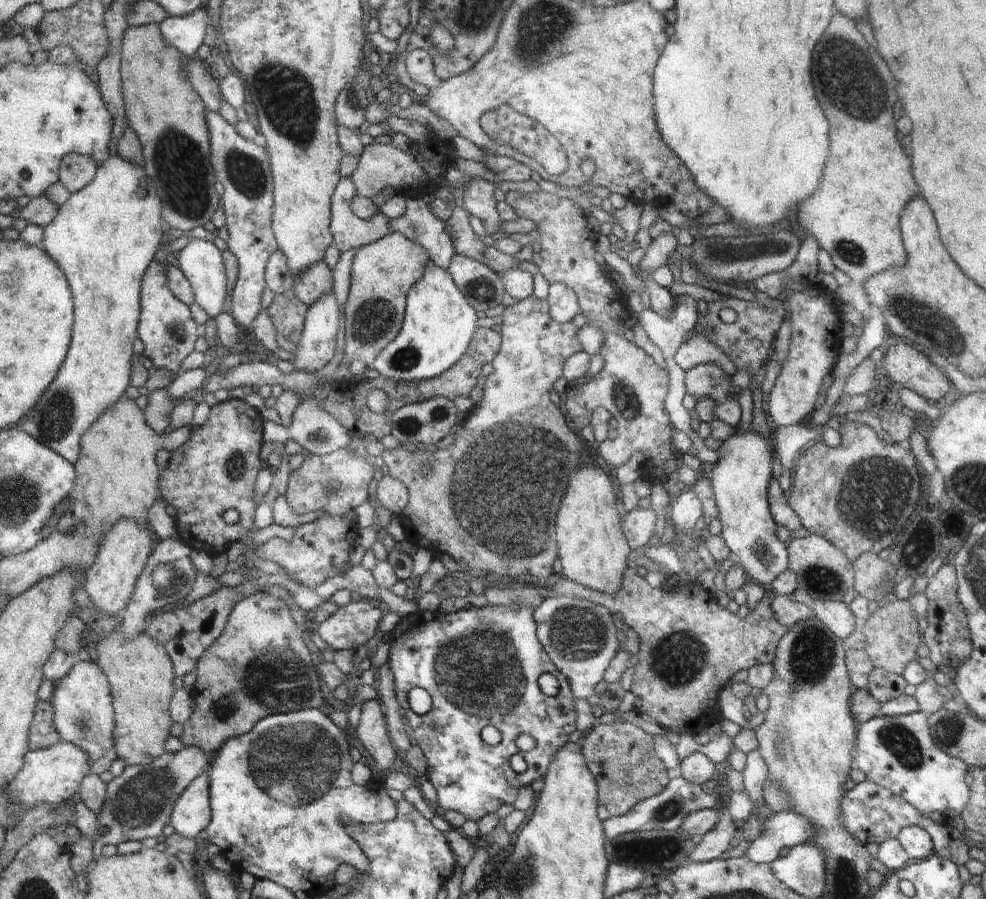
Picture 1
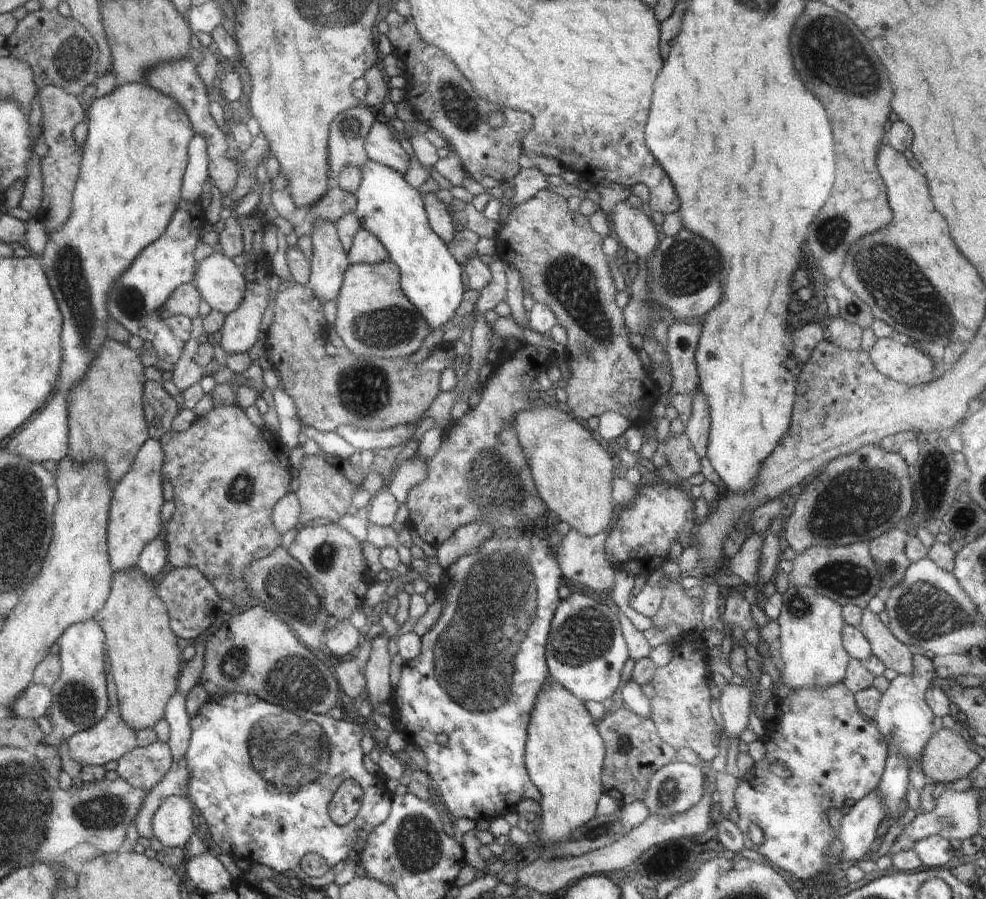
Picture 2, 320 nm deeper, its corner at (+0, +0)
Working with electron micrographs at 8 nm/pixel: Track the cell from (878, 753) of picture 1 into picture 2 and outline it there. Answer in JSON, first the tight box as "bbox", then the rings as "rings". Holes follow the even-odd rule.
{"bbox":[873,652,936,767],"rings":[[[923,652],[913,656],[913,673],[899,674],[889,681],[889,687],[883,692],[877,706],[877,713],[873,720],[878,732],[883,734],[887,746],[894,743],[901,748],[910,765],[918,759],[921,767],[921,754],[926,743],[936,730],[932,725],[933,712],[925,699],[926,689],[935,678],[935,668],[931,656]]]}

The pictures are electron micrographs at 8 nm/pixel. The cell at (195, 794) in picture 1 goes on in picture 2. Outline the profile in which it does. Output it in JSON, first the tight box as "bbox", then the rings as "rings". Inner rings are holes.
{"bbox":[153,797,196,847],"rings":[[[168,797],[154,813],[153,836],[166,847],[186,847],[186,842],[194,834],[196,824],[192,824],[192,806],[186,797]]]}

